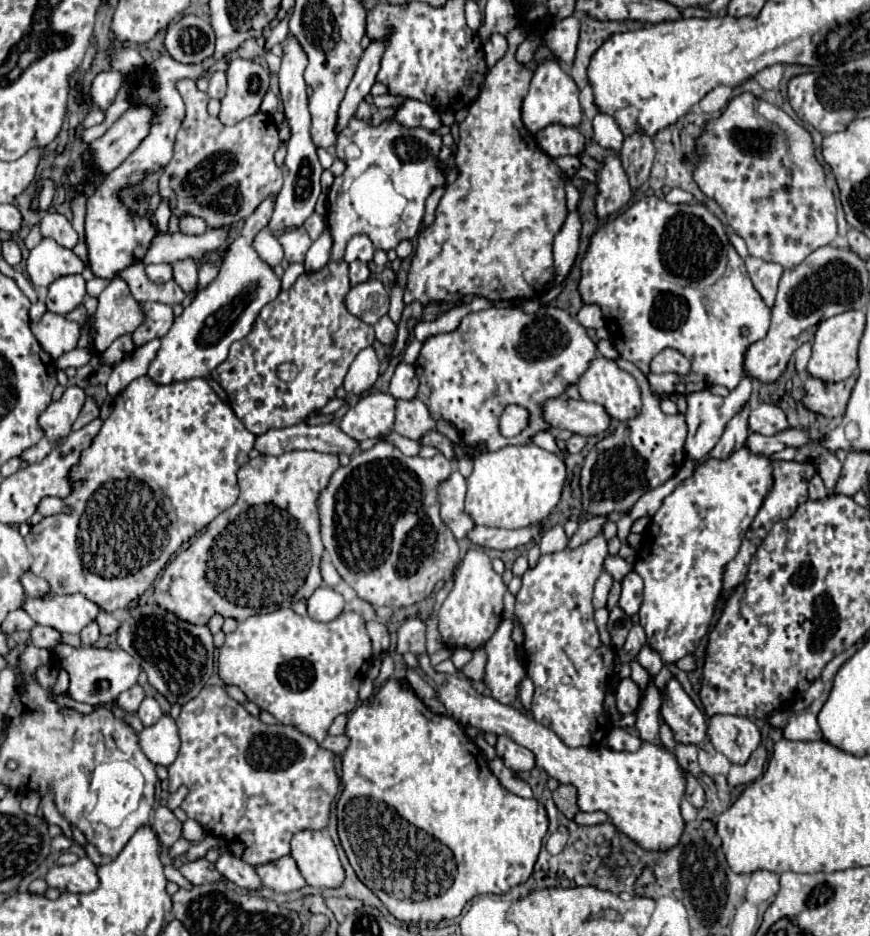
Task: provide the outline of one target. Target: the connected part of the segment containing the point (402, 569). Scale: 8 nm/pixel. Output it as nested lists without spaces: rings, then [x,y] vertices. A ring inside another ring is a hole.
[[[376,443],[372,449],[352,455],[346,467],[340,467],[318,499],[322,543],[328,559],[340,577],[358,593],[360,599],[374,607],[404,607],[426,599],[438,581],[454,575],[460,561],[456,537],[440,519],[440,503],[436,503],[436,487],[440,479],[452,473],[452,463],[438,453],[432,459],[406,457],[392,443]]]

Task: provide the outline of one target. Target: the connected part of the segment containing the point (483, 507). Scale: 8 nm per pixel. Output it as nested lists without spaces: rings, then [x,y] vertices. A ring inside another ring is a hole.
[[[514,445],[482,453],[474,459],[474,469],[466,477],[468,493],[464,511],[476,525],[498,529],[522,529],[544,521],[560,501],[566,481],[564,461],[540,447]]]

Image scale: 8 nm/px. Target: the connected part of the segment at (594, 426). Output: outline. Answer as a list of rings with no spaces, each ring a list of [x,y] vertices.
[[[552,397],[542,403],[542,417],[552,429],[568,429],[572,433],[590,437],[608,429],[610,419],[604,407],[588,401],[574,401],[568,397]]]

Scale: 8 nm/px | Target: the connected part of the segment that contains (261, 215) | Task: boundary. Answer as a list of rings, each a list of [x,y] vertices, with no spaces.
[[[266,197],[246,219],[242,235],[228,247],[218,277],[206,289],[198,291],[198,295],[182,311],[182,315],[174,319],[170,331],[162,337],[156,359],[150,363],[148,369],[148,375],[156,383],[166,385],[172,381],[208,377],[228,357],[230,345],[248,335],[260,309],[276,299],[276,295],[280,293],[280,279],[252,249],[252,239],[262,227],[268,225],[272,211],[274,199]]]

